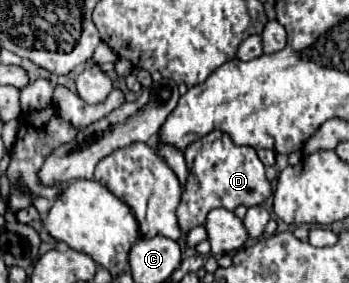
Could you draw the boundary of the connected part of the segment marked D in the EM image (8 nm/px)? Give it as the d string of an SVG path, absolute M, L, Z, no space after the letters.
M217 129L201 137L195 147L197 153L189 165L189 183L183 189L181 205L177 207L177 219L183 233L203 225L207 221L207 211L213 211L215 207L229 211L235 211L237 205L253 207L261 205L273 193L271 183L265 177L265 167L253 147L239 147L227 133Z

